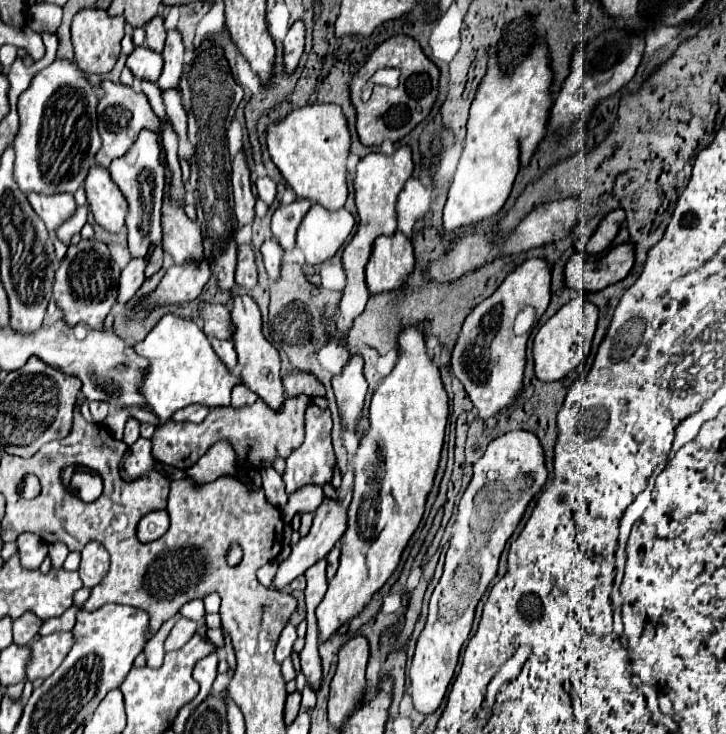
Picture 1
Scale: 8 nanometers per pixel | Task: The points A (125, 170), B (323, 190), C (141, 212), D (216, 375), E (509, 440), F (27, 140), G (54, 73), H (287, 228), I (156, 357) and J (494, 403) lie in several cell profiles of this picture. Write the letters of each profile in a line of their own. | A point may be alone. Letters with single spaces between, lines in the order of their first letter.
A C
B
D I
E
F G
H
J

